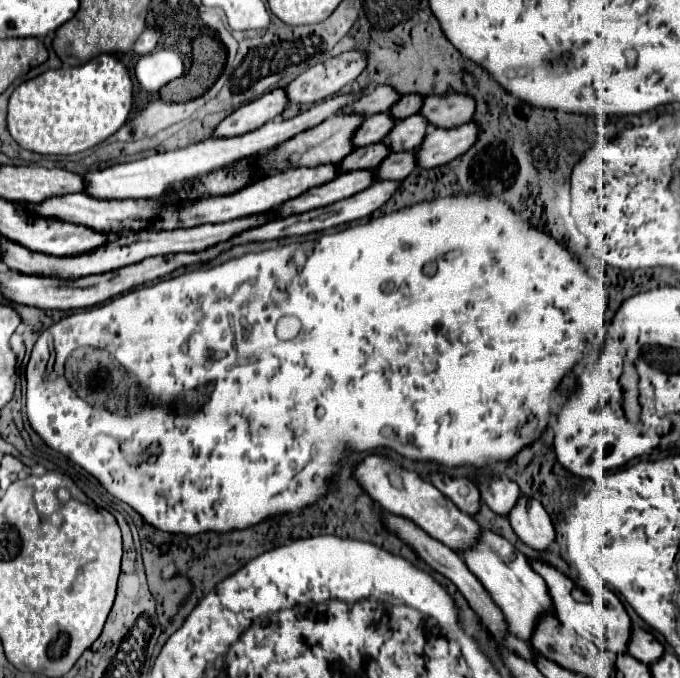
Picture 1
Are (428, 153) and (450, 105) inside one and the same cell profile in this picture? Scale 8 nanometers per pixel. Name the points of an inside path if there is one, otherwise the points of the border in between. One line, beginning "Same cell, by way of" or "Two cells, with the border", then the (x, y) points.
Two cells, with the border (428, 125), (444, 129), (451, 129), (458, 128), (459, 126), (463, 126), (463, 124), (467, 124), (467, 122), (472, 121)

